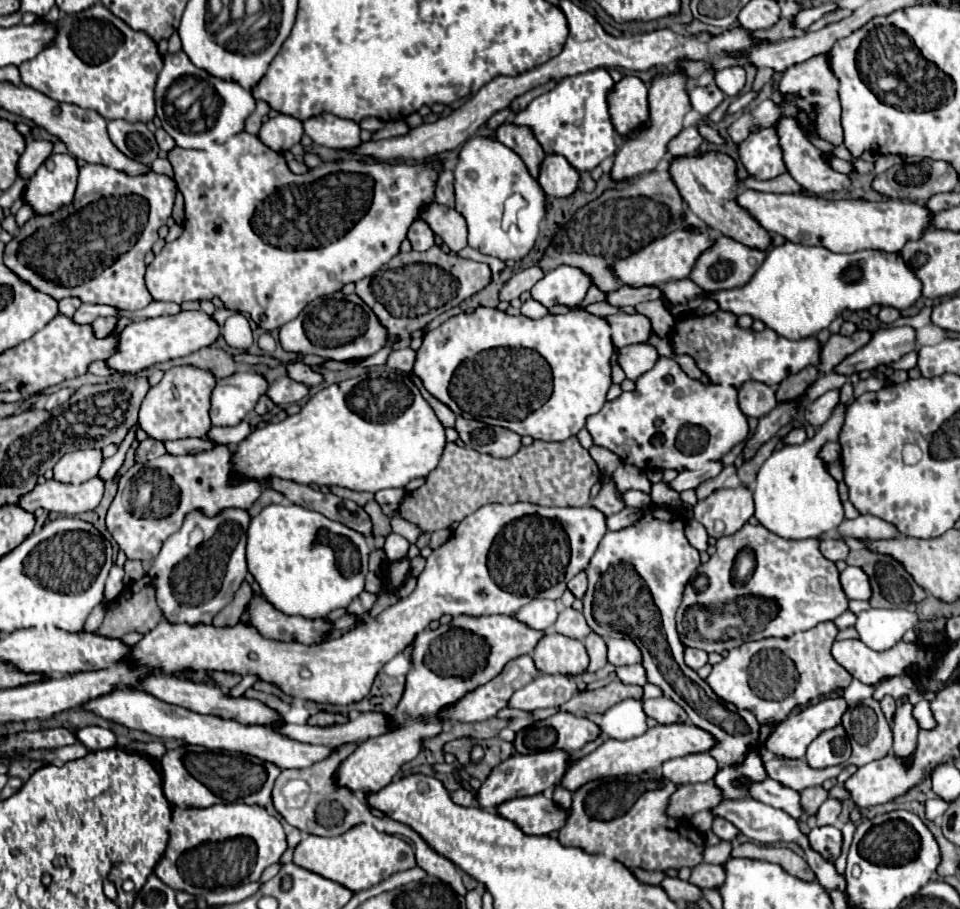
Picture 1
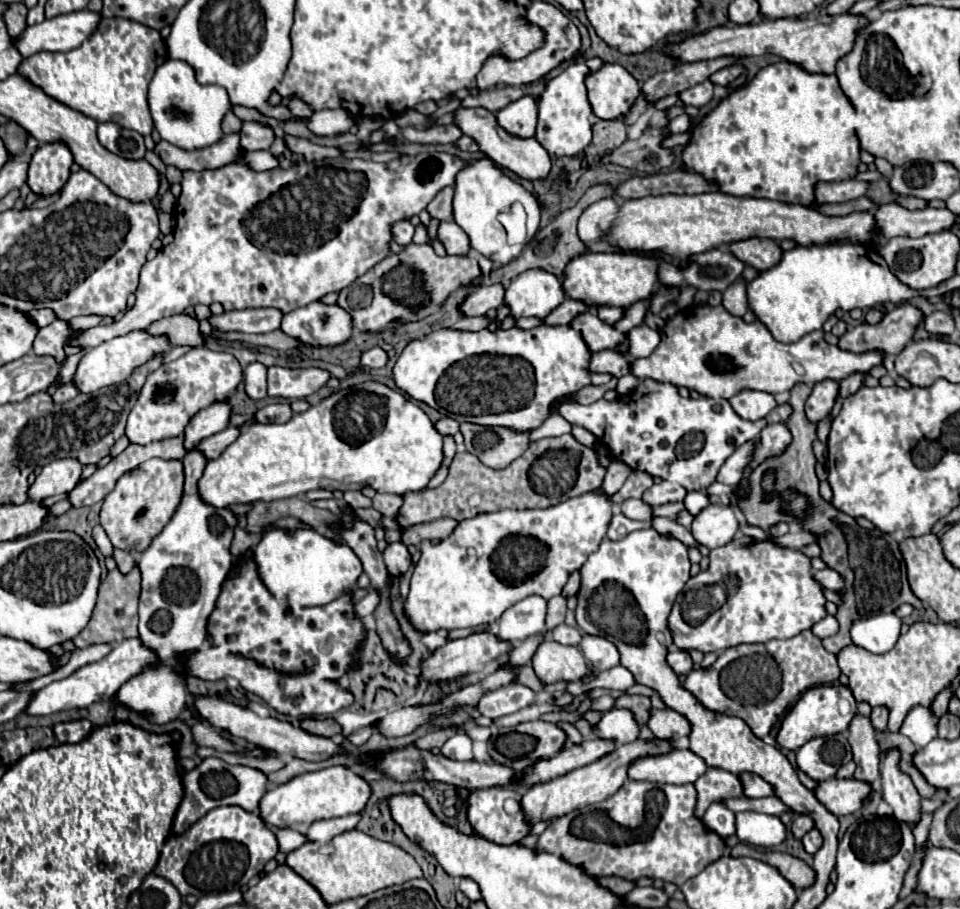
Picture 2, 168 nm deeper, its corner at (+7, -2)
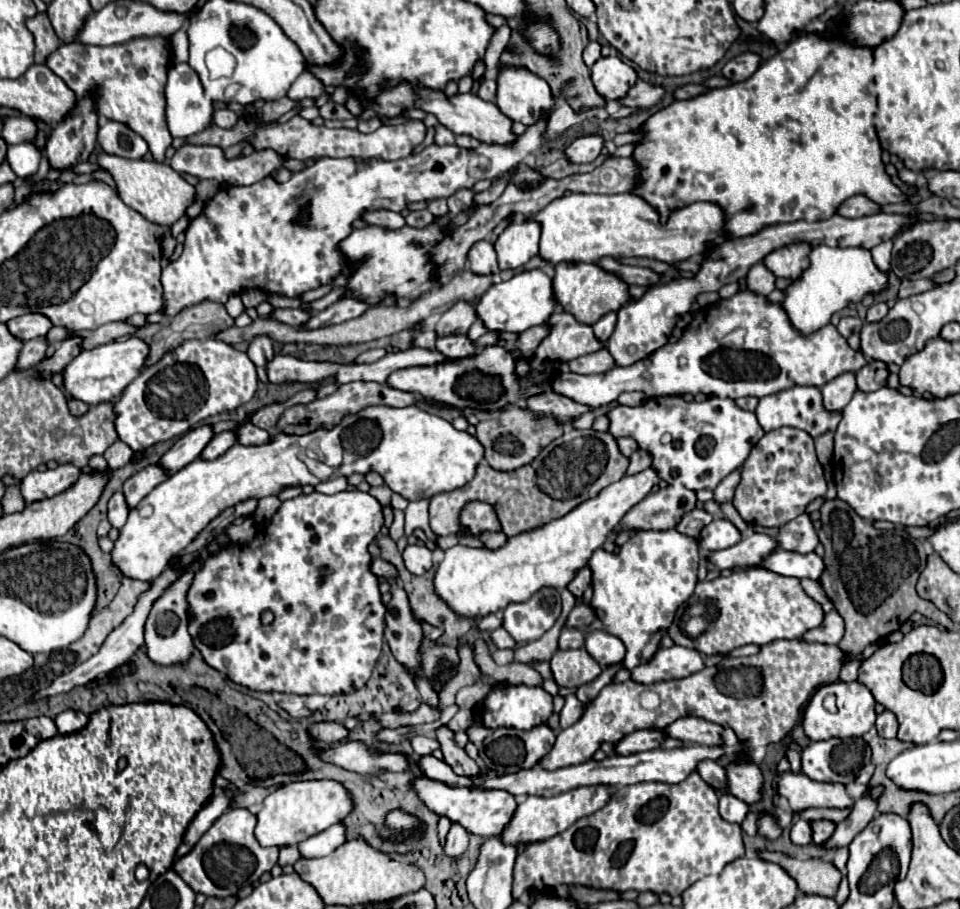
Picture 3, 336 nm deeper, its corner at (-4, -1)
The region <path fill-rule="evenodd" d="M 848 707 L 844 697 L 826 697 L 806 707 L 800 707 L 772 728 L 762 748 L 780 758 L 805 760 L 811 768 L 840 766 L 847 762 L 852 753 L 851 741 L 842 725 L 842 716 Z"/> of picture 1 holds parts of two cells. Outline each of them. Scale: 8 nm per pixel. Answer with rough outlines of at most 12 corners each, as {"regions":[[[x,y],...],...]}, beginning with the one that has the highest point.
{"regions":[[[826,697],[789,713],[762,748],[805,760],[809,744],[842,725],[844,697]],[[843,725],[821,732],[807,747],[811,768],[840,766],[852,746]]]}

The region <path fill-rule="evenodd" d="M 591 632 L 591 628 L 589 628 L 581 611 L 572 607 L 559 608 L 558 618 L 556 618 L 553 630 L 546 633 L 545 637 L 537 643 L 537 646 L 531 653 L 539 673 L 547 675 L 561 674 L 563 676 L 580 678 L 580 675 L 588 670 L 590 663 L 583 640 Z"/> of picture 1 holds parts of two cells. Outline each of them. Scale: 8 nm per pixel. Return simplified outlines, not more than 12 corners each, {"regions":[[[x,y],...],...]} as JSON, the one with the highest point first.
{"regions":[[[559,608],[553,631],[579,641],[592,632],[583,613]],[[553,630],[531,653],[539,673],[580,678],[583,641]]]}

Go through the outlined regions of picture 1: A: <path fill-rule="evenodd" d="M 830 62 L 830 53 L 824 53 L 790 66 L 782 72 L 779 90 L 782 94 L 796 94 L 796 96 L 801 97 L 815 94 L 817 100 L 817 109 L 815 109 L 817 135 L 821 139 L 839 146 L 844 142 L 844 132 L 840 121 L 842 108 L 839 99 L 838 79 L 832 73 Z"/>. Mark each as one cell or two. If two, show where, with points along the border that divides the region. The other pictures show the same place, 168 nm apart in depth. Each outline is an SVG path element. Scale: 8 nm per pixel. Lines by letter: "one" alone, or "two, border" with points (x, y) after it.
A: one

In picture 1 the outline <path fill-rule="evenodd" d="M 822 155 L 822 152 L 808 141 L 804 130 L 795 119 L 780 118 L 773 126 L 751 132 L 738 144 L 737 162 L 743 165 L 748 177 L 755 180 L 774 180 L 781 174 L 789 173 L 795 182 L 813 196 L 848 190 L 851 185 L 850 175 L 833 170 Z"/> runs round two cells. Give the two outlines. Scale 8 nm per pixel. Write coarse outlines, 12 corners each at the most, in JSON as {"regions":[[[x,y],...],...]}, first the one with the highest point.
{"regions":[[[795,119],[777,133],[789,175],[809,194],[850,188]],[[778,123],[738,144],[737,162],[765,181],[788,173]]]}

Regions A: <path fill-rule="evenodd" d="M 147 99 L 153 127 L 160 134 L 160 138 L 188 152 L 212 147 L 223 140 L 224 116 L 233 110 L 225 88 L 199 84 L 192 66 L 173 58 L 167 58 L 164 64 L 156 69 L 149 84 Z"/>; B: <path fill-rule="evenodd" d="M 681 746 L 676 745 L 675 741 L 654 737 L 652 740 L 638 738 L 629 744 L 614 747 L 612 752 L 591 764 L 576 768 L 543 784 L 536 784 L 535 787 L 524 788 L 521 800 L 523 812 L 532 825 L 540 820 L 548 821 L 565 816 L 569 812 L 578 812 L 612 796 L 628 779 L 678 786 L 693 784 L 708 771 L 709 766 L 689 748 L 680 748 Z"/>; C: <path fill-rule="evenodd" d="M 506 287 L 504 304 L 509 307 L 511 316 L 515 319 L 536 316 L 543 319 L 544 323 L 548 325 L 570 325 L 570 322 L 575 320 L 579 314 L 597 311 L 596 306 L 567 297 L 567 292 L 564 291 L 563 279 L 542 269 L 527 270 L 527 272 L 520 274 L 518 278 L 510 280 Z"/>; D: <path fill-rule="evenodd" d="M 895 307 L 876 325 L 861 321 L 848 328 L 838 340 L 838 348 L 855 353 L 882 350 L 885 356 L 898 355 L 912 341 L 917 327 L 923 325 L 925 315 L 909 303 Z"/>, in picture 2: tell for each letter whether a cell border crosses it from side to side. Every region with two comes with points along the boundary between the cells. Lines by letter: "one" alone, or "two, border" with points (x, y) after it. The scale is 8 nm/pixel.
A: one
B: two, border (677, 745), (673, 750), (665, 754), (640, 758), (627, 771), (629, 778)
C: two, border (567, 297), (555, 308), (543, 319)
D: one

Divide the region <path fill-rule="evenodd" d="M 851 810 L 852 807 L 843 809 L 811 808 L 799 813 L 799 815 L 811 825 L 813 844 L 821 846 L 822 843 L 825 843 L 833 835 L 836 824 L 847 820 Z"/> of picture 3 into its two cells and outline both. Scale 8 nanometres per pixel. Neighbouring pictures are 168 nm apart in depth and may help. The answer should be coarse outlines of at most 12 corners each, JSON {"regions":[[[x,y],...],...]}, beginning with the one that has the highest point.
{"regions":[[[852,807],[811,808],[799,813],[809,821],[826,819],[835,824],[847,820]],[[809,821],[812,841],[821,846],[835,832],[833,821]]]}

